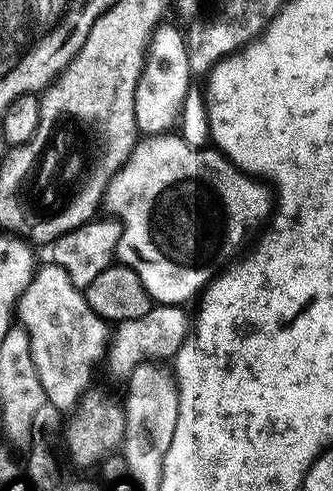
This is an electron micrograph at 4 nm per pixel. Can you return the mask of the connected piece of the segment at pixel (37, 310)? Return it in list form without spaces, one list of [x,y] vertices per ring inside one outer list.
[[[40,265],[31,275],[30,284],[19,297],[17,318],[31,336],[33,364],[48,403],[71,412],[92,389],[95,365],[108,357],[109,326],[105,319],[93,312],[93,308],[89,308],[84,291],[72,284],[65,268],[46,265]]]

